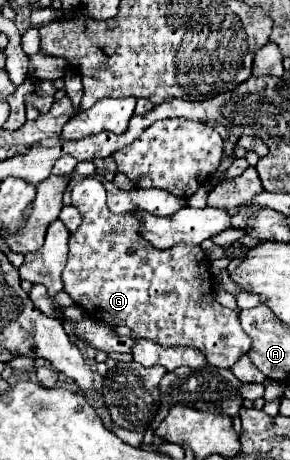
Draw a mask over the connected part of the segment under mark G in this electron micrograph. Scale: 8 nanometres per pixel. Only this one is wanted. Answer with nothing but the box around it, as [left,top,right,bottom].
[63,177,251,368]

